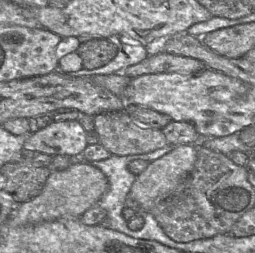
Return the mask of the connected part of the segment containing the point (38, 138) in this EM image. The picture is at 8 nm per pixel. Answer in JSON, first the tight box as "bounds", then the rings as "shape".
{"bounds":[24,120,88,157],"shape":[[[77,120],[54,121],[31,133],[24,147],[50,156],[82,157],[88,145],[86,132]]]}

